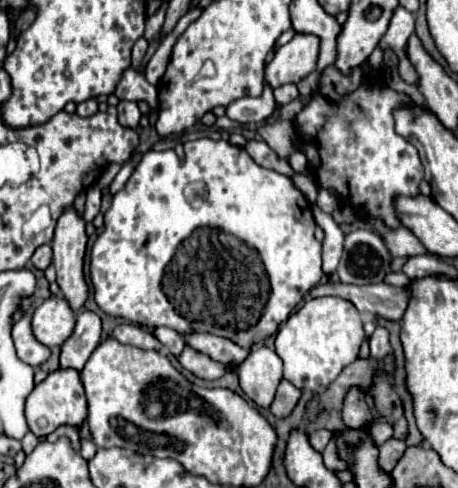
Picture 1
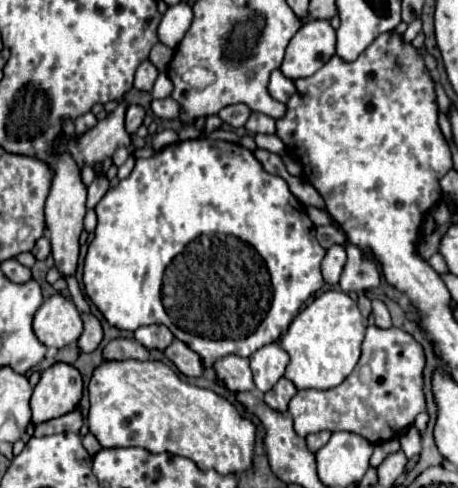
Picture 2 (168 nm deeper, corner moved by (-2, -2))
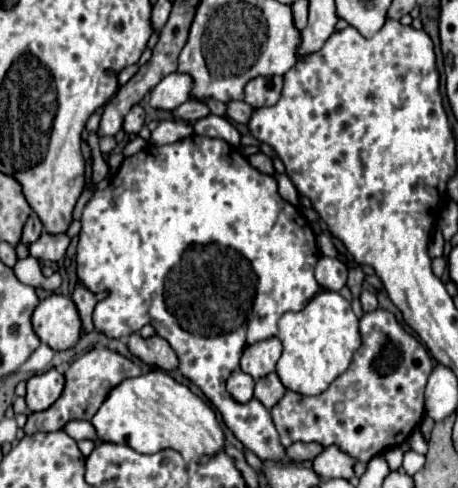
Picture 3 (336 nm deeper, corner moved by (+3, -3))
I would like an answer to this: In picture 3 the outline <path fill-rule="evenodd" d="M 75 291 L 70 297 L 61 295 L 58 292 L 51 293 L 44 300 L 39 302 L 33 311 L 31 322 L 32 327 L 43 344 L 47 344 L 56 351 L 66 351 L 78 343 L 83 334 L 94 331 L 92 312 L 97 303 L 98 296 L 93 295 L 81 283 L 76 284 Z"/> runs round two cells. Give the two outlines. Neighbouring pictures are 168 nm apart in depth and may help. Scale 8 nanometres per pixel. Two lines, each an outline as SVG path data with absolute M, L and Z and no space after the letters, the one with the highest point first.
M81 283L76 284L75 291L72 292L71 298L75 307L77 307L80 320L82 322L82 333L94 331L94 324L92 321L92 312L97 303L98 296L93 295L90 290L87 290Z
M51 293L35 307L32 327L43 344L66 351L82 338L82 322L71 297Z

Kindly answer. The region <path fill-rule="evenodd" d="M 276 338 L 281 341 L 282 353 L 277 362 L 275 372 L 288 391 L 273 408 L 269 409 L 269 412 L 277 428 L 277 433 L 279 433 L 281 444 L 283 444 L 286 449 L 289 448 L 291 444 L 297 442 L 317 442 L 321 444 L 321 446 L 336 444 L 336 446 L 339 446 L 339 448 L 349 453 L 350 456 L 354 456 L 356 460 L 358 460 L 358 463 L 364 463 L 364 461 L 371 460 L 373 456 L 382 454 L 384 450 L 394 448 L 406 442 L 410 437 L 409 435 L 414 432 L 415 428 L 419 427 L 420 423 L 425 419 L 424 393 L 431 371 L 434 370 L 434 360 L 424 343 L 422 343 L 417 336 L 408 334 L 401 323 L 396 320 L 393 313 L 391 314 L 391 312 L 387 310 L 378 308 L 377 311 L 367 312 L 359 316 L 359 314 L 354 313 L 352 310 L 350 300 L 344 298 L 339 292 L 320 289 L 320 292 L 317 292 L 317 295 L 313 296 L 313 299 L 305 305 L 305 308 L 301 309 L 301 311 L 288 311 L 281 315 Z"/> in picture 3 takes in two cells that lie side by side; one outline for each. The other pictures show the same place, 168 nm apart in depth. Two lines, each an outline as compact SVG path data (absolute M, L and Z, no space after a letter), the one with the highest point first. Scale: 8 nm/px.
M320 289L299 312L284 312L276 336L281 341L282 353L275 372L285 388L304 396L325 392L347 370L353 353L361 347L359 327L359 314L352 310L350 300L332 290Z
M378 308L377 311L361 314L359 319L359 332L362 341L361 347L353 353L352 362L347 370L343 372L341 376L338 376L338 378L329 385L329 388L327 388L325 392L322 392L322 394L318 394L318 396L304 396L298 392L287 391L286 394L283 395L283 398L281 398L273 408L269 409L271 419L273 419L273 423L277 428L277 433L279 433L281 444L283 444L286 449L289 448L291 444L297 442L317 442L321 444L321 446L336 444L336 446L339 446L339 448L344 449L345 452L349 453L350 456L354 456L356 460L358 460L358 463L364 463L364 461L371 460L373 456L382 454L384 450L394 448L395 446L399 446L406 442L410 437L409 435L414 432L415 428L419 427L420 423L425 419L425 387L427 387L427 381L431 371L434 370L434 360L432 359L430 352L428 352L428 348L425 347L424 343L422 343L417 336L408 334L401 323L396 320L393 313L391 314L391 312L388 312L387 310Z

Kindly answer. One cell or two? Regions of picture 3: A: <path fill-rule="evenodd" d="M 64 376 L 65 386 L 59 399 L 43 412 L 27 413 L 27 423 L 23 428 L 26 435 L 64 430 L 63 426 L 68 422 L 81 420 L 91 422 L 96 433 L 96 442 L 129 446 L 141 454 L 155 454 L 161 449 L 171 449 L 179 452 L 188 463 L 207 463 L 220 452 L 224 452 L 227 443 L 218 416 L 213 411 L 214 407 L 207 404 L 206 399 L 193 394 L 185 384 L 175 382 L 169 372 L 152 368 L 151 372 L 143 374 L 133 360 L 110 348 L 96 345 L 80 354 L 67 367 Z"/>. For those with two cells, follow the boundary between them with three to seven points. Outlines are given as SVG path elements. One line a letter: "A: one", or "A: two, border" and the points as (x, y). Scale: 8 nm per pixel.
A: two, border (142, 373), (132, 377), (125, 377), (117, 383), (106, 394), (90, 418), (90, 421)

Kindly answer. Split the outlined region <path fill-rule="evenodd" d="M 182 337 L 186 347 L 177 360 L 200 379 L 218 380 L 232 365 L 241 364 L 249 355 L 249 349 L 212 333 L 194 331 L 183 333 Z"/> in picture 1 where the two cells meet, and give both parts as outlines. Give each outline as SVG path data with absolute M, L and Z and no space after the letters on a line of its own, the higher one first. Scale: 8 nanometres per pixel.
M189 332L183 333L182 337L186 345L208 355L225 368L241 364L249 355L249 349L244 349L225 337L216 336L212 333Z
M186 345L182 354L177 358L184 369L204 380L218 380L229 371L229 368L225 368L224 364L219 364L208 355L192 349L189 345Z

